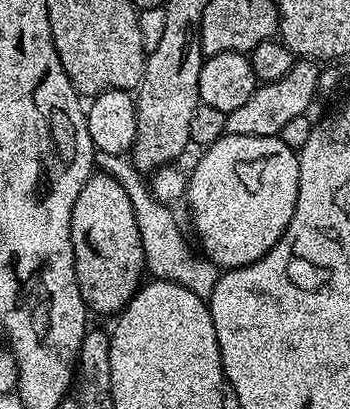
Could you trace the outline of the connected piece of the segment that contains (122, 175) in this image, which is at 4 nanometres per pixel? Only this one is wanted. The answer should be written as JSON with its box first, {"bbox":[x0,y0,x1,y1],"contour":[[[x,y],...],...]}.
{"bbox":[94,153,221,299],"contour":[[[97,153],[94,166],[101,174],[108,174],[126,188],[130,196],[130,204],[134,204],[134,220],[138,220],[138,236],[142,236],[142,252],[147,273],[156,280],[175,280],[182,288],[190,288],[198,297],[207,299],[212,295],[216,281],[220,279],[221,271],[213,262],[203,256],[195,258],[176,218],[172,215],[173,207],[157,201],[146,185],[142,172],[132,163],[128,154]]]}

